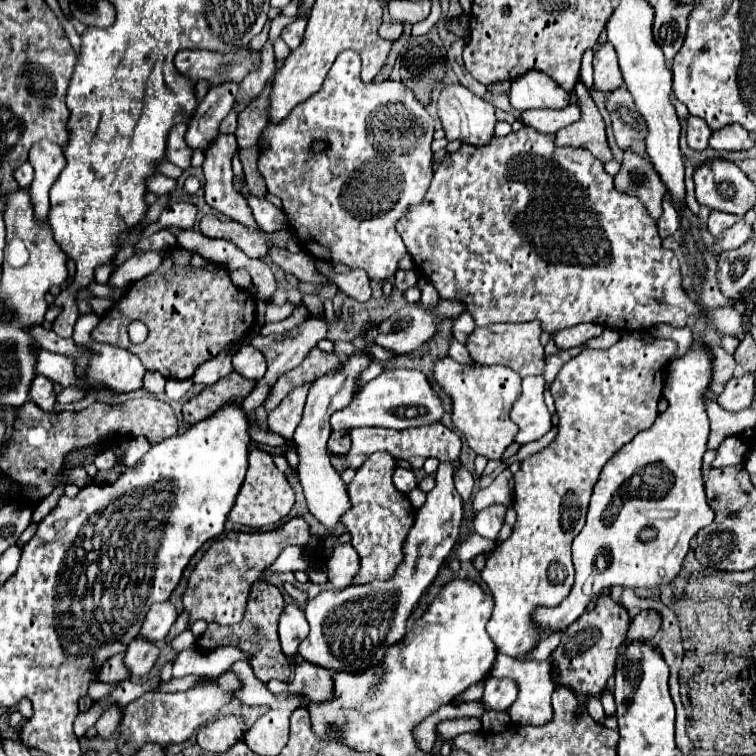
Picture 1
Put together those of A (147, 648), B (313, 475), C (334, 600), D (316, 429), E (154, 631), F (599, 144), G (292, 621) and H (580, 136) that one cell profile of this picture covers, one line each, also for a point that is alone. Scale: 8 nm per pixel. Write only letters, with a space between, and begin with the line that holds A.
A
B D
C
E
F H
G

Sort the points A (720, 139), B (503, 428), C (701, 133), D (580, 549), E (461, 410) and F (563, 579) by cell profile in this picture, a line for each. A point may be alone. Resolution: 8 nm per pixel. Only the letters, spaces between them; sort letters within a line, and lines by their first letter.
A
B E
C
D
F

